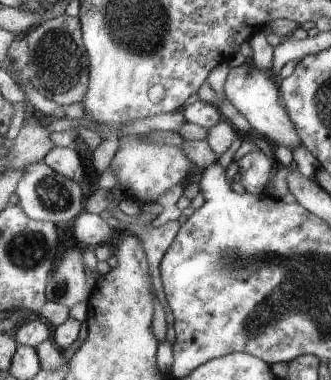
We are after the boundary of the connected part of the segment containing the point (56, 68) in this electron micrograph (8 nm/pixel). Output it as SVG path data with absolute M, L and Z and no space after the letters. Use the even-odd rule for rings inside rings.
M56 16L53 20L46 21L36 26L26 34L31 49L31 64L26 69L29 80L38 86L43 96L64 107L73 103L80 103L88 93L89 84L89 60L83 42L83 29L78 17Z

